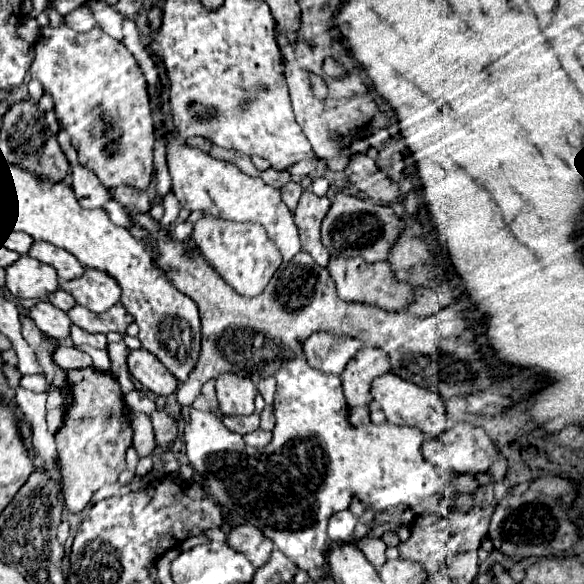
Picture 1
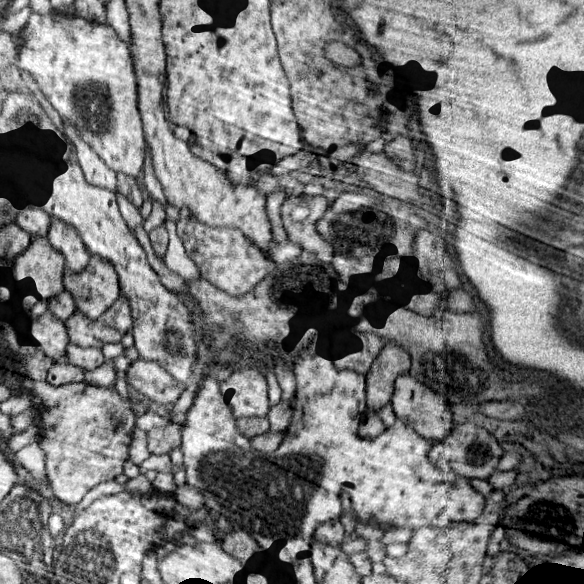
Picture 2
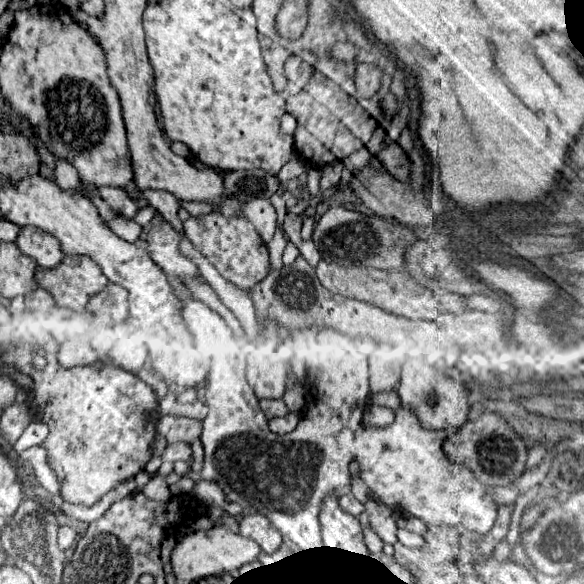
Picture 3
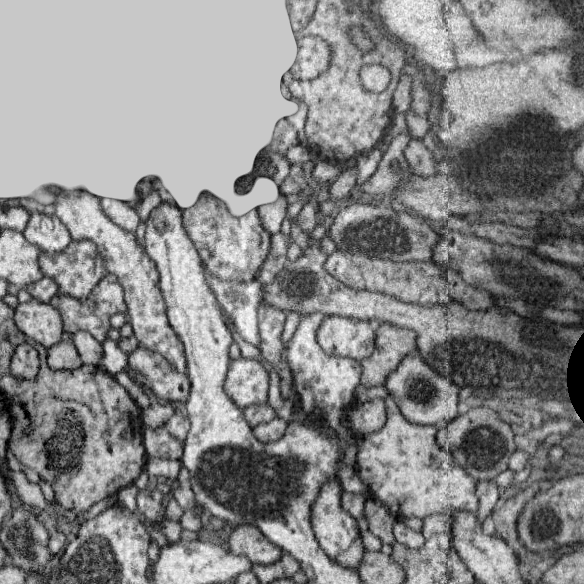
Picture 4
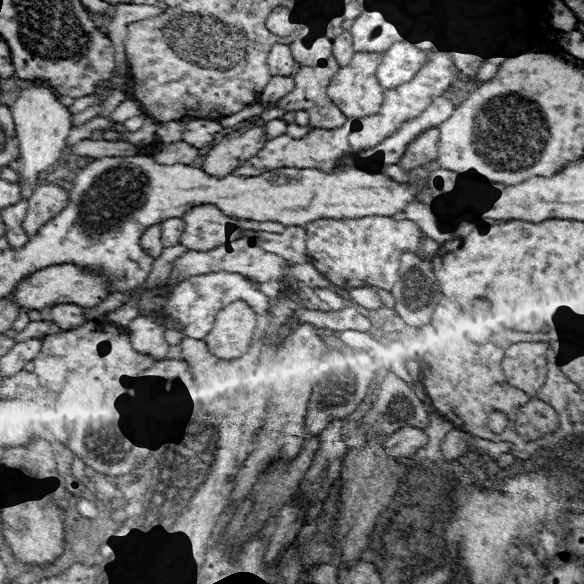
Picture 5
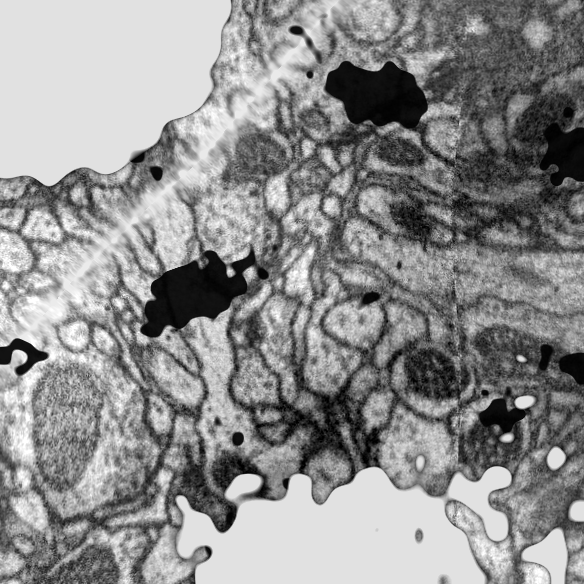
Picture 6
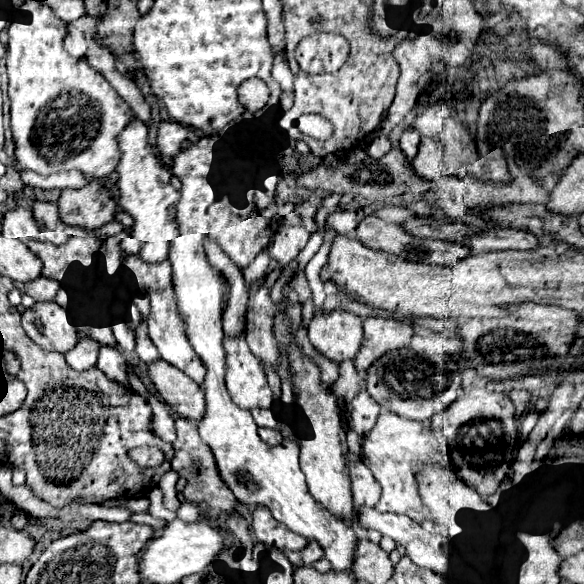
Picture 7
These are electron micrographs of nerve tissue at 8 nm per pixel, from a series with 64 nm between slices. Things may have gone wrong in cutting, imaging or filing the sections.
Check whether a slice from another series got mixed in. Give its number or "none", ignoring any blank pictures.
none

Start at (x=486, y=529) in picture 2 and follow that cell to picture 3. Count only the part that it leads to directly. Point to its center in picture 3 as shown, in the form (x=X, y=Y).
(x=445, y=572)

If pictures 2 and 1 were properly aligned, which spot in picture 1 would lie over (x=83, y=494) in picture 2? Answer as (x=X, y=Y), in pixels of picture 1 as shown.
(x=88, y=499)

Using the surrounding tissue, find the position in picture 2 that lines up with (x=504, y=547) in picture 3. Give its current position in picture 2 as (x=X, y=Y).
(x=496, y=532)

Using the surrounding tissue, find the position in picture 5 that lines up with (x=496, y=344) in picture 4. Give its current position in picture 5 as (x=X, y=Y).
(x=203, y=470)

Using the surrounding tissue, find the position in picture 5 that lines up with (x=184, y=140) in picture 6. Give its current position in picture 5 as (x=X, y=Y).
(x=471, y=236)

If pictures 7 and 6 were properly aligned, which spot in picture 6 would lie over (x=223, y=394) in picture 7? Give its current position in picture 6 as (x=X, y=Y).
(x=227, y=392)

